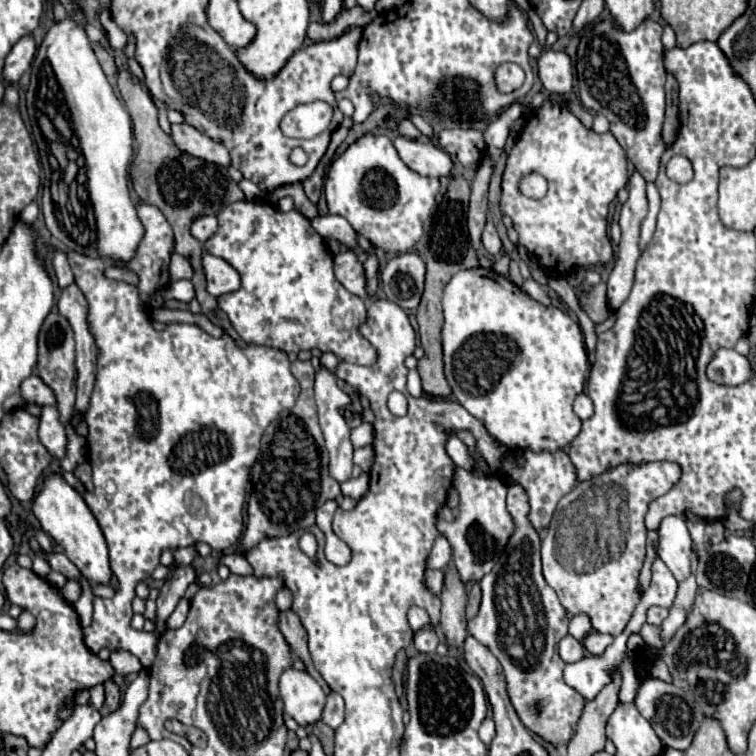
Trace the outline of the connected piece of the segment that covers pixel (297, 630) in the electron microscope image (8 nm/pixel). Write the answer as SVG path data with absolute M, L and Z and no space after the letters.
M293 610L281 612L279 614L279 628L281 628L285 640L289 642L291 650L295 652L295 656L299 656L305 662L307 672L311 676L319 676L319 672L315 670L315 666L311 662L311 656L309 656L309 650L307 650L307 632L305 632L299 616Z

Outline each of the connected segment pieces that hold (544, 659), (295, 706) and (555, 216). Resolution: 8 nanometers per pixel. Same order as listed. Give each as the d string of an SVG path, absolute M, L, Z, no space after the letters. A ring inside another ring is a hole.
M509 486L507 510L513 516L515 534L511 536L511 540L505 548L505 554L499 558L495 568L487 576L483 576L483 580L479 582L481 590L483 590L481 608L479 608L477 618L469 620L467 628L469 628L469 634L473 634L481 644L485 644L501 662L503 674L507 680L509 698L511 698L523 726L527 730L535 732L537 736L541 736L545 742L551 742L555 748L559 748L559 746L567 746L569 740L573 738L575 724L579 722L579 718L583 714L583 702L585 702L579 692L575 692L571 686L567 686L563 682L565 662L559 658L559 652L557 652L559 640L567 634L569 618L567 618L565 608L559 604L555 590L551 590L551 586L547 586L547 582L541 574L541 556L539 556L541 538L539 538L539 532L527 520L529 502L527 502L527 494L521 486Z
M295 668L285 670L279 680L279 690L285 712L299 726L313 726L321 718L325 706L325 692L307 672Z
M545 102L533 116L527 120L525 128L519 134L517 144L509 152L509 160L503 174L503 194L501 194L501 210L513 220L513 228L519 234L519 244L525 246L533 256L537 256L539 264L547 274L567 276L575 266L589 266L595 262L607 264L613 258L613 248L607 236L607 210L615 200L617 192L625 188L629 182L629 168L625 150L619 146L611 132L595 134L585 128L577 116L565 104ZM539 172L547 178L549 190L545 198L533 200L519 192L519 180L529 174Z

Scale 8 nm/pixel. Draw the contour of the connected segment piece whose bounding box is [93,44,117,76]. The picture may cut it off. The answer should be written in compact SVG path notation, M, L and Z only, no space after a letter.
M93 44L93 52L95 52L95 56L97 56L97 60L99 60L99 64L101 64L101 68L103 68L103 72L105 72L107 76L111 76L111 74L117 72L115 60L113 60L113 56L111 56L107 50L103 50L101 46Z

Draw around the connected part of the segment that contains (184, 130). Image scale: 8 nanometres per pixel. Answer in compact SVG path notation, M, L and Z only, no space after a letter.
M189 124L173 126L173 140L183 152L187 152L195 158L201 158L205 162L213 162L219 166L231 166L229 150L221 142L215 142L215 140L203 136Z

